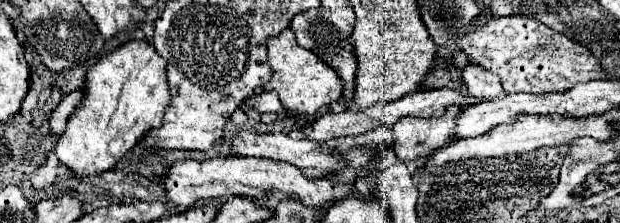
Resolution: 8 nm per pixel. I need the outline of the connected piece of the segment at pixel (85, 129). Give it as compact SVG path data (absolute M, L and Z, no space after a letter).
M130 39L88 67L84 99L74 107L66 131L56 143L56 155L78 177L100 175L112 169L152 127L162 123L168 105L166 61L162 61L152 43Z

